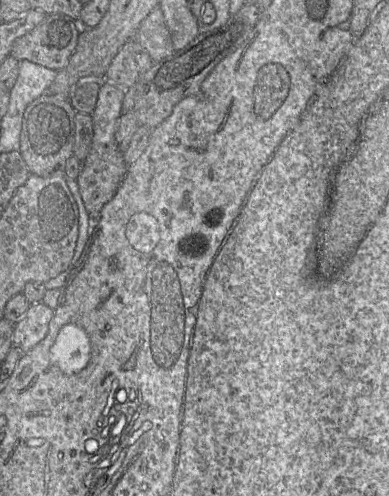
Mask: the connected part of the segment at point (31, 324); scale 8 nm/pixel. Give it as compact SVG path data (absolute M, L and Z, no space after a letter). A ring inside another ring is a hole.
M43 302L30 304L25 315L15 324L13 346L23 354L30 351L47 335L54 310Z

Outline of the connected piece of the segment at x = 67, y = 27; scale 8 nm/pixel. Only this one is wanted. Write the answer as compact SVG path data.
M64 13L49 14L35 29L14 42L11 55L20 61L30 60L61 71L67 66L85 29L87 28L80 18L74 18Z

